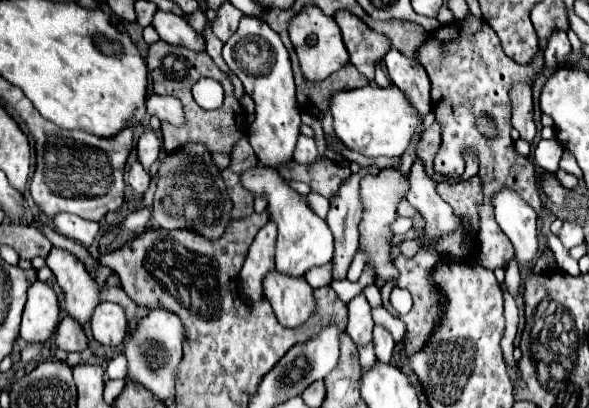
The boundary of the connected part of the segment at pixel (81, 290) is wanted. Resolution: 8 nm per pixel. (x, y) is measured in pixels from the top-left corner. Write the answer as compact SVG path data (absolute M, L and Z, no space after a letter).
M51 248L49 256L47 256L47 266L49 266L51 272L55 274L57 284L59 284L61 290L63 290L63 296L65 296L65 310L67 310L67 314L69 314L73 320L77 320L77 324L79 324L81 328L87 326L87 322L89 322L89 318L91 318L95 306L101 304L101 302L109 302L109 300L115 302L115 304L121 304L121 306L125 308L125 312L127 312L127 320L129 320L129 322L135 320L135 302L121 290L121 286L99 284L99 282L85 270L83 262L77 260L71 252L65 252L65 250L61 250L61 248Z

